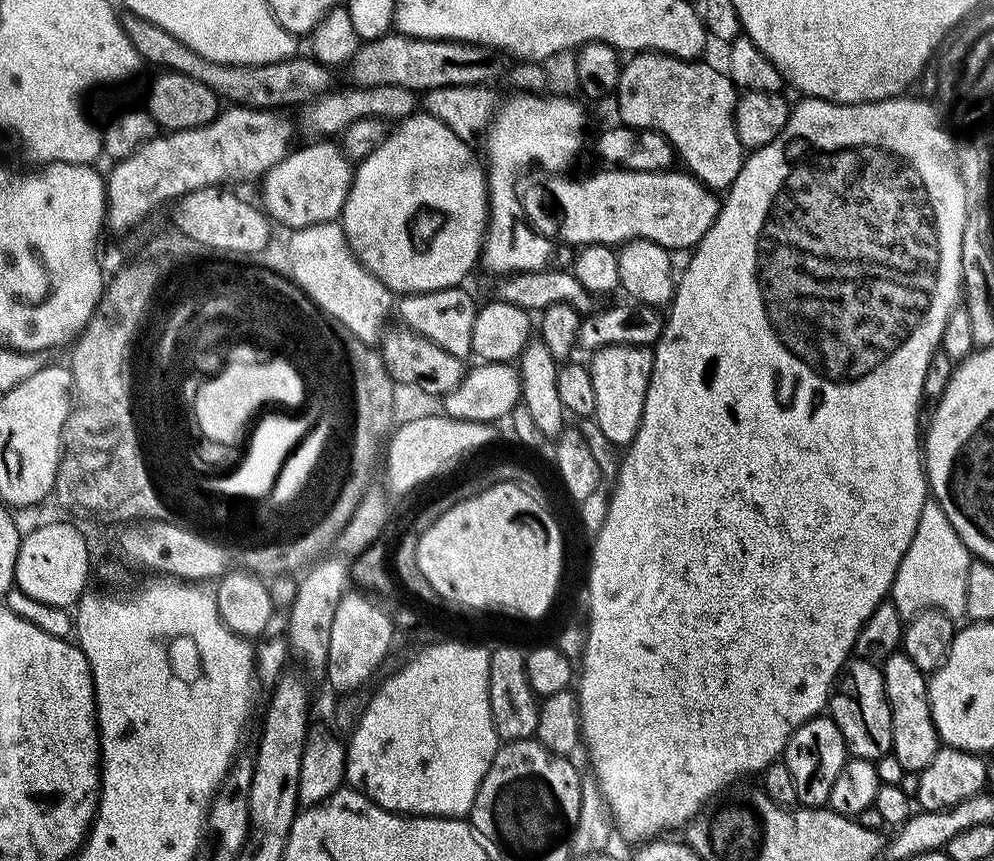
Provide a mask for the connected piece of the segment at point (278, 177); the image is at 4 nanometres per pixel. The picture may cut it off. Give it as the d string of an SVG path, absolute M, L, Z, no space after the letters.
M320 138L315 142L317 144L289 151L288 156L282 158L282 162L270 166L270 170L259 181L259 203L263 211L275 223L277 220L285 224L288 230L339 221L352 185L354 164L344 155L339 143L328 138Z

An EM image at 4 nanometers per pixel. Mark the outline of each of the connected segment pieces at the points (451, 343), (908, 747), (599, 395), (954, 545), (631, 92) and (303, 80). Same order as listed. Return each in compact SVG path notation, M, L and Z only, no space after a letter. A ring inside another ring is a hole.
M457 286L433 292L410 292L399 297L398 312L399 308L399 323L403 327L430 338L430 342L442 346L446 354L454 354L454 358L459 360L467 361L473 355L474 318L478 311L478 300L477 297L471 296L467 287Z
M902 650L882 662L886 698L890 702L890 718L892 719L892 756L898 758L905 772L921 772L934 754L942 746L938 730L934 726L934 718L930 710L928 697L928 676Z
M606 346L599 348L590 356L590 371L594 382L594 406L596 425L618 446L627 446L638 434L644 403L646 402L646 390L650 386L652 377L653 353L647 348L635 348L634 346Z
M930 498L922 506L922 518L918 518L918 530L902 558L902 566L898 566L898 574L892 583L890 602L896 607L898 614L905 618L917 616L927 608L937 608L952 620L959 621L966 610L966 570L972 559L962 538L958 538L954 526L950 526L946 510L942 510L942 506L938 506L936 501Z
M665 52L635 53L632 60L620 70L620 81L616 87L614 103L620 111L621 125L629 128L652 128L660 132L672 144L685 169L706 187L713 190L727 190L732 187L734 178L738 178L740 168L746 159L746 149L740 145L738 130L734 126L734 114L738 89L727 71L711 68L700 60L680 60L676 56L667 56Z
M121 15L120 25L126 38L130 38L130 46L138 50L145 65L153 64L156 70L186 74L186 78L194 78L194 82L210 86L210 90L214 90L217 96L241 108L299 109L328 95L334 88L333 69L307 55L304 57L303 54L297 54L291 60L279 60L269 64L219 64L210 58L202 58L198 50L190 50L186 42L178 42L174 34L162 30L162 26L154 26L154 22L141 16Z

